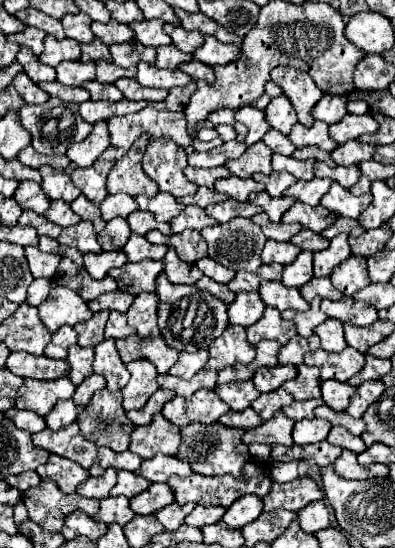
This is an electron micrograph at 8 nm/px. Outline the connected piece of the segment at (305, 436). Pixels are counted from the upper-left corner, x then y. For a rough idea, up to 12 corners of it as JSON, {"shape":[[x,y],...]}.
{"shape":[[318,418],[300,420],[292,430],[294,444],[326,440],[332,424]]}

